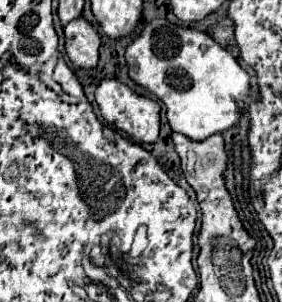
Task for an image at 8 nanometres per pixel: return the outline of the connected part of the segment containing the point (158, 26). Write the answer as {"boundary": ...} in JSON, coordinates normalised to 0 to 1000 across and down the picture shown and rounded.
{"boundary":[[[546,60],[518,73],[496,113],[447,152],[440,192],[454,219],[454,252],[489,285],[553,311],[582,338],[589,391],[610,437],[638,437],[681,464],[723,464],[766,437],[823,424],[844,404],[858,358],[879,351],[879,238],[837,205],[837,192],[809,166],[766,146],[730,106],[709,106],[695,93],[610,93],[589,60]]]}

